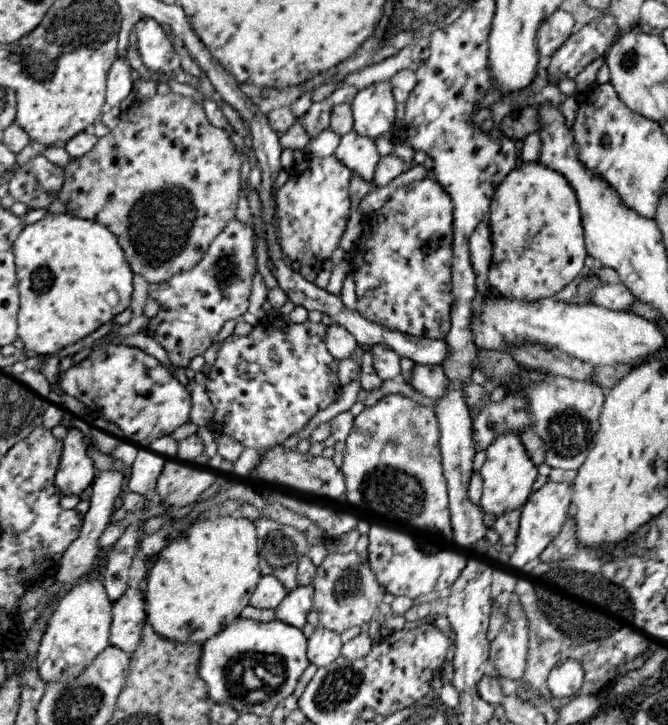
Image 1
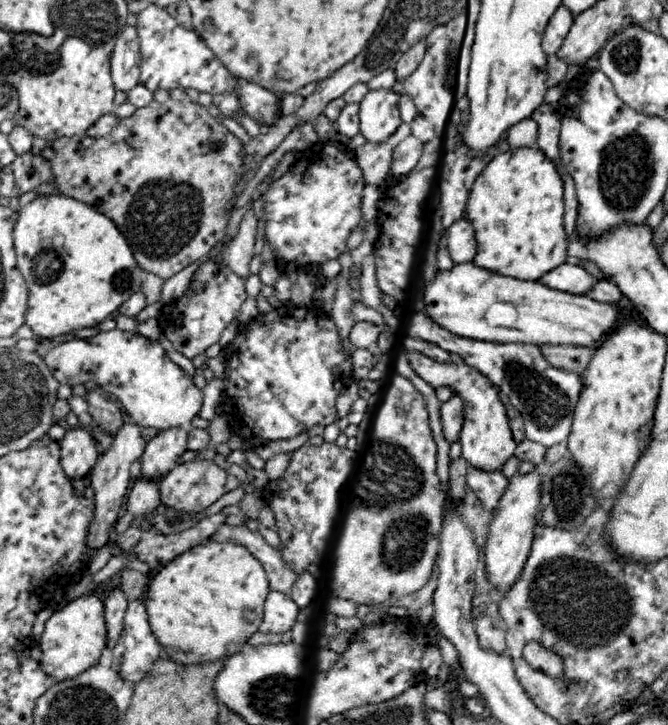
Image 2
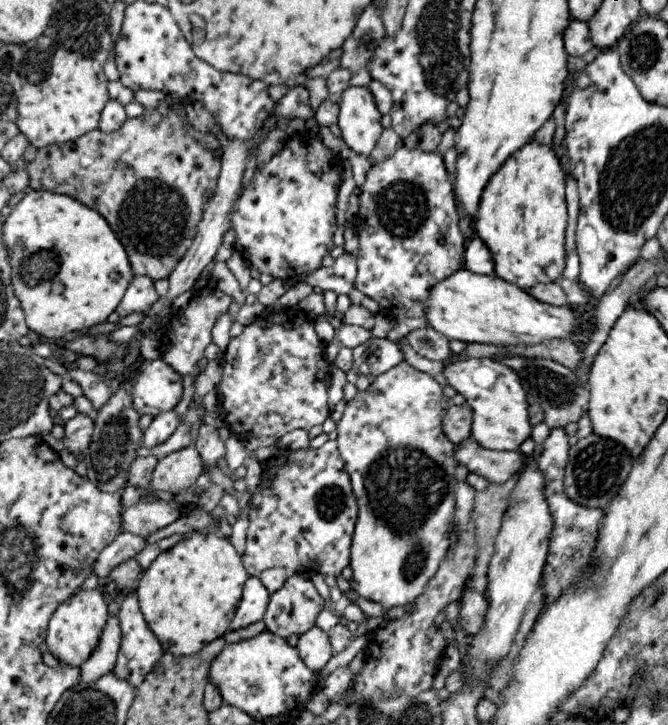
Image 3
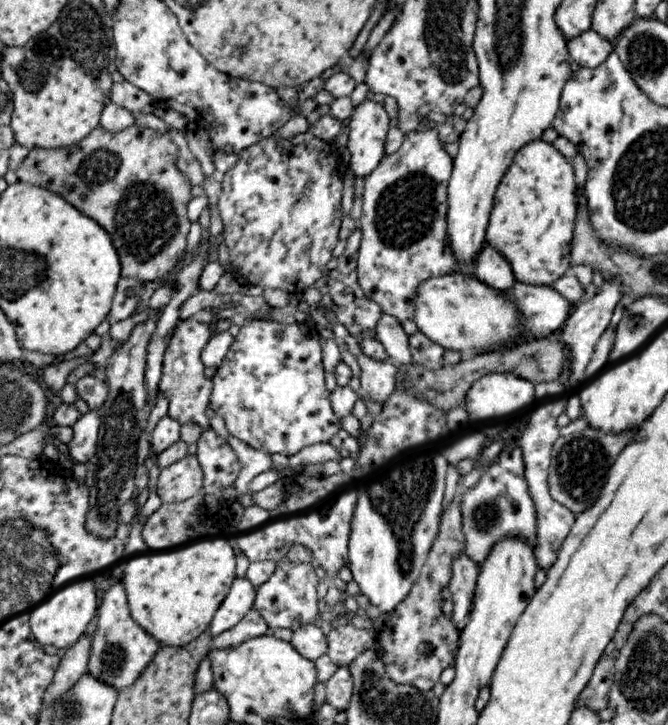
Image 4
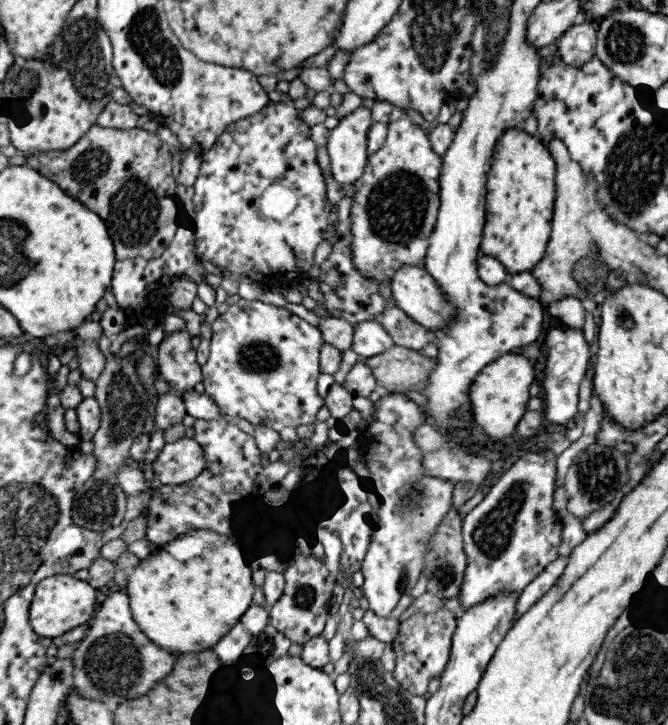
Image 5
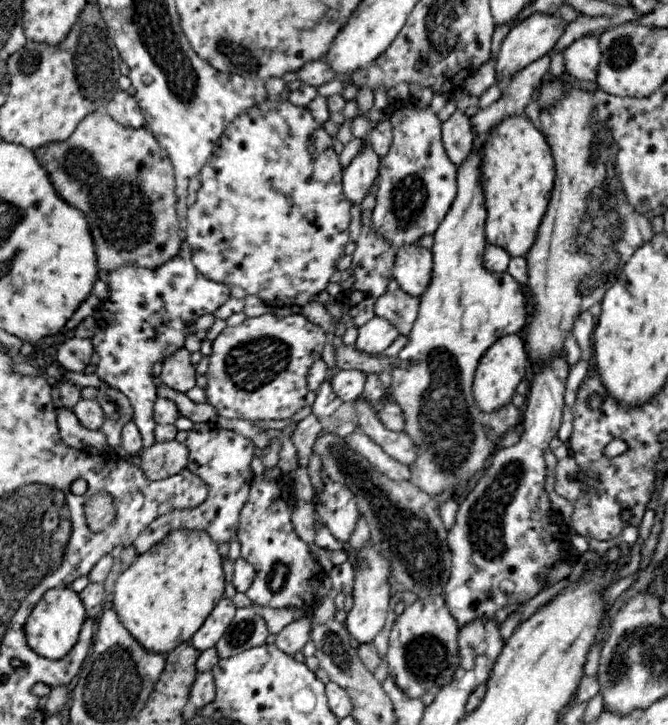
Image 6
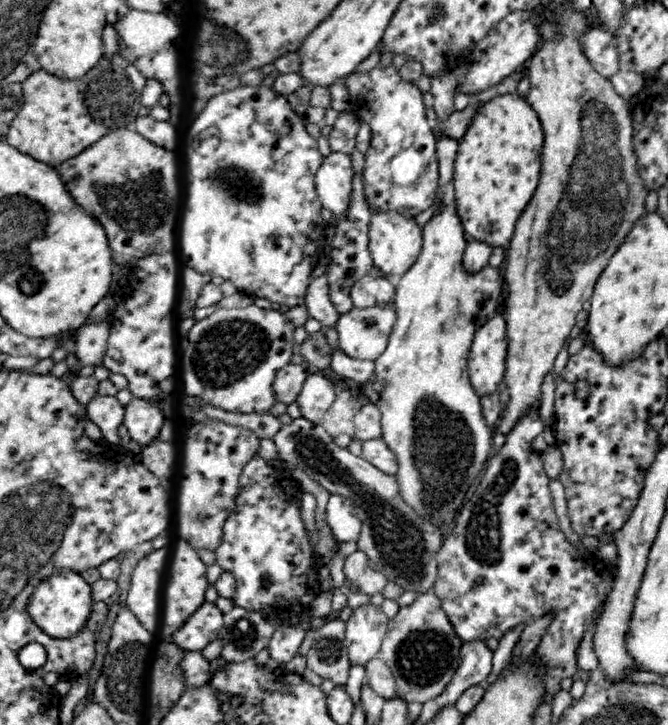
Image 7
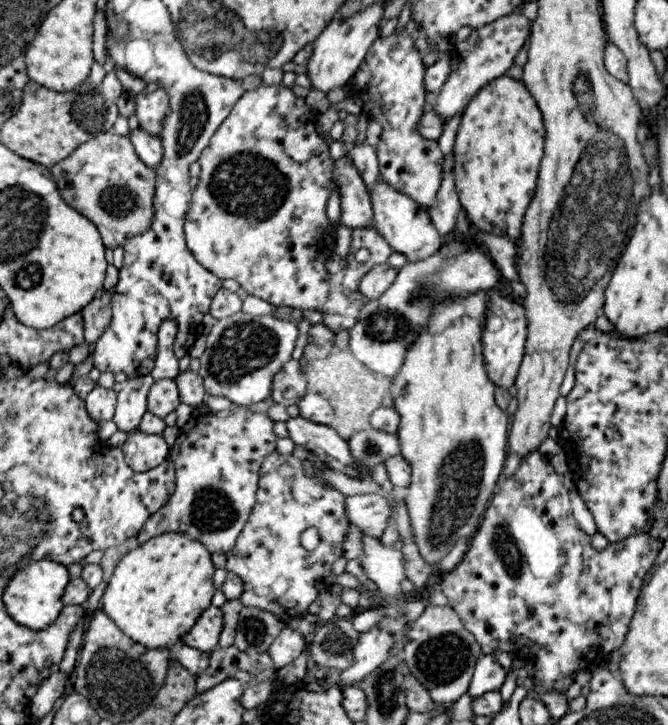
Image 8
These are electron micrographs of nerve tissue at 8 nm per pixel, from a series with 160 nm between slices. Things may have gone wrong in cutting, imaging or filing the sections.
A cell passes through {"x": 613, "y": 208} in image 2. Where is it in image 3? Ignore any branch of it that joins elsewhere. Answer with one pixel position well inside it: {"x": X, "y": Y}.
{"x": 634, "y": 166}

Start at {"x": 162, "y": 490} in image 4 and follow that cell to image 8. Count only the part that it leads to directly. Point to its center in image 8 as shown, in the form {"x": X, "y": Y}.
{"x": 143, "y": 452}

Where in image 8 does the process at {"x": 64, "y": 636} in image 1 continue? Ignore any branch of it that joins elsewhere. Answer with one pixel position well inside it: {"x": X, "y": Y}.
{"x": 36, "y": 594}

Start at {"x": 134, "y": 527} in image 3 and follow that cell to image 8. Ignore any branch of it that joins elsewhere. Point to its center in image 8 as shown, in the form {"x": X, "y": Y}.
{"x": 215, "y": 459}

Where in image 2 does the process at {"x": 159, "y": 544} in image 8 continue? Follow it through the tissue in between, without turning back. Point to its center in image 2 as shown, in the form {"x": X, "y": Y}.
{"x": 204, "y": 602}

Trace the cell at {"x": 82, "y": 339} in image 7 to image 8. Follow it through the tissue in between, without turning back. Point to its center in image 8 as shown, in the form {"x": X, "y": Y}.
{"x": 97, "y": 318}

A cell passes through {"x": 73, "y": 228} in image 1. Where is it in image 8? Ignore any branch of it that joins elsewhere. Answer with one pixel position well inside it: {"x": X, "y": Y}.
{"x": 52, "y": 256}

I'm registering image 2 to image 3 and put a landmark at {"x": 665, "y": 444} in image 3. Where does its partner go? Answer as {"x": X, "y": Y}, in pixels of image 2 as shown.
{"x": 645, "y": 460}

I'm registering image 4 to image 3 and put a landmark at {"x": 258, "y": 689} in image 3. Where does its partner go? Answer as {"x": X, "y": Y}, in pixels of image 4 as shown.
{"x": 253, "y": 686}

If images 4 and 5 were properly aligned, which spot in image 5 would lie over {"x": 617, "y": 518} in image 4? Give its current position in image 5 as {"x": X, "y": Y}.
{"x": 623, "y": 534}

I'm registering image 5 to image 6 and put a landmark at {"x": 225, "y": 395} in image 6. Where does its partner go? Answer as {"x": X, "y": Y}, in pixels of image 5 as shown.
{"x": 226, "y": 386}

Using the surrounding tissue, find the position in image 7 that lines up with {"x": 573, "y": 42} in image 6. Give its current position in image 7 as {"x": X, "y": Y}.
{"x": 577, "y": 29}

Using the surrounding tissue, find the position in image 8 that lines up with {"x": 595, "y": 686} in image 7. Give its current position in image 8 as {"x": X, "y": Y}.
{"x": 606, "y": 700}

